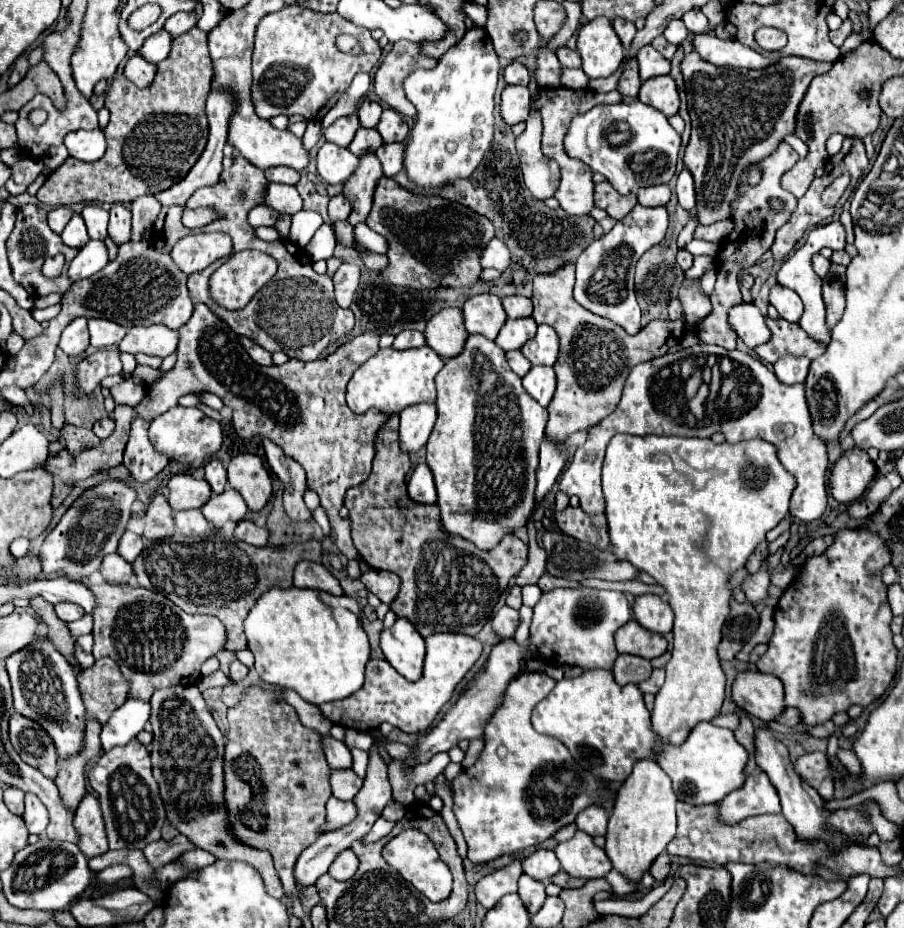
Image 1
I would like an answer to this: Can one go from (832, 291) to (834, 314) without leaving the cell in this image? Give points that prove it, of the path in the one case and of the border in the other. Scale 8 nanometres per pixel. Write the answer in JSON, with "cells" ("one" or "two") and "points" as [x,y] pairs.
{"cells":"one","points":[[836,303]]}

